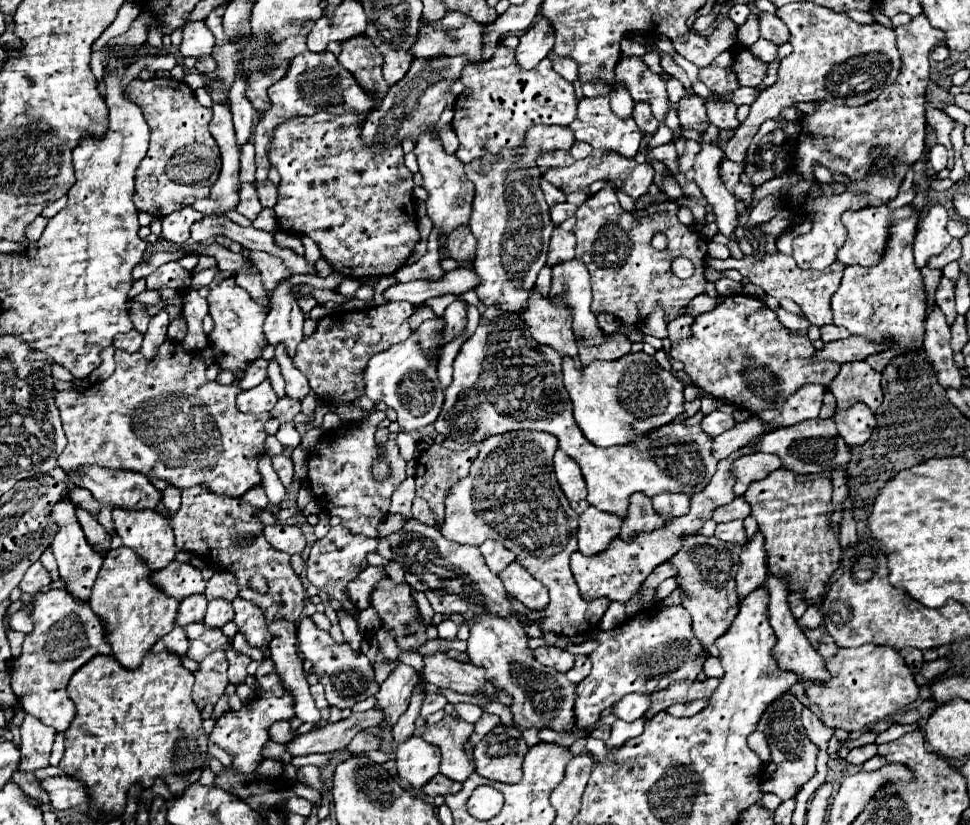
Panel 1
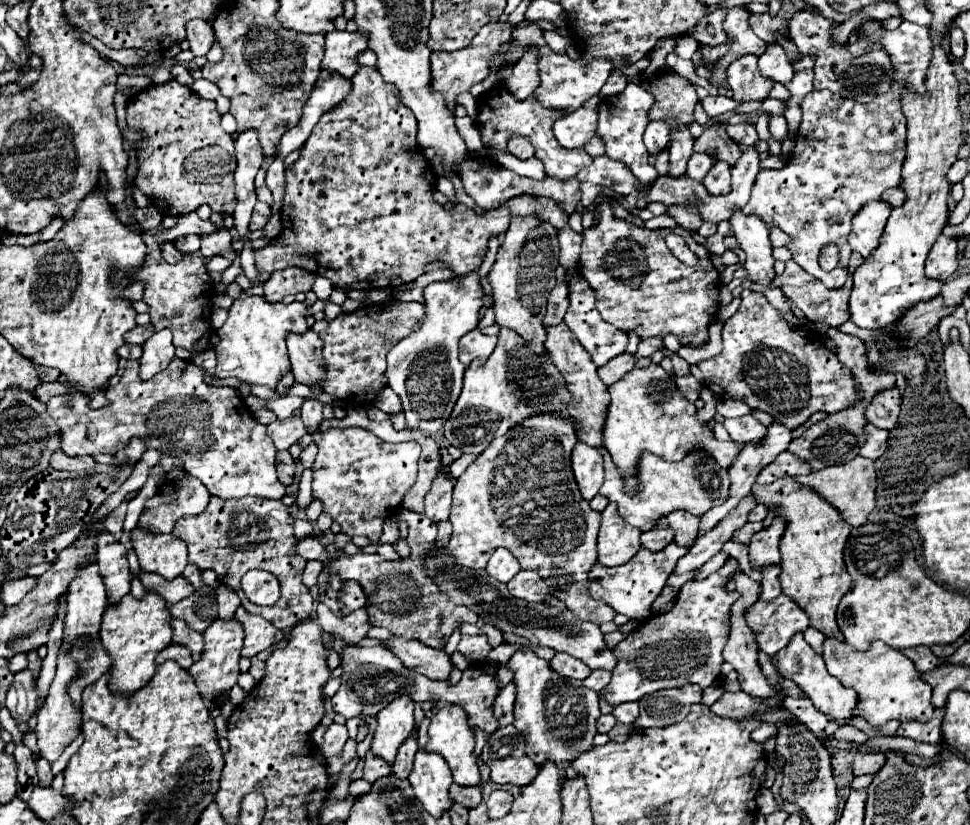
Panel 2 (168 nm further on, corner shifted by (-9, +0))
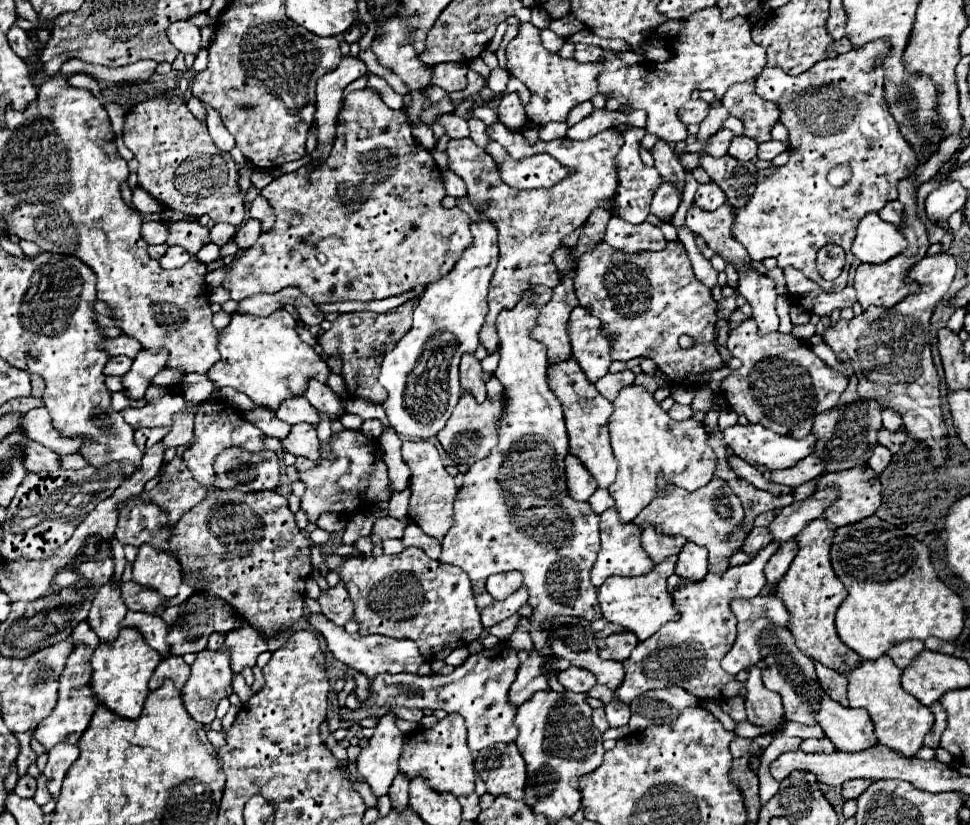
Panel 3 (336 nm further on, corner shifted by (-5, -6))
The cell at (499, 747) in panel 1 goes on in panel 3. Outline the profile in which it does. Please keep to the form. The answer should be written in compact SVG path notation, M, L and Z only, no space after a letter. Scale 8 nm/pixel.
M514 742L494 744L478 752L476 770L486 782L486 790L494 796L506 794L512 800L522 800L526 784L524 758Z

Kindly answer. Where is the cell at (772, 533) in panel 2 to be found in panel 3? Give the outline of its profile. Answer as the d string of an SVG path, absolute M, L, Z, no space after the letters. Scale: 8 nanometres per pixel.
M826 488L826 490L818 490L816 496L810 496L802 502L792 502L790 506L784 506L782 512L768 526L772 542L784 544L788 538L792 540L798 532L804 530L804 526L810 520L822 516L824 508L828 508L834 498L836 498L836 492L832 488Z

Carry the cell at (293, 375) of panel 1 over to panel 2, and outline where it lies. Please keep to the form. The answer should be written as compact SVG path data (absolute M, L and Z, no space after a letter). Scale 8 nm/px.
M308 398L302 408L300 408L300 418L308 430L308 434L314 434L322 422L322 402L318 402L316 398Z

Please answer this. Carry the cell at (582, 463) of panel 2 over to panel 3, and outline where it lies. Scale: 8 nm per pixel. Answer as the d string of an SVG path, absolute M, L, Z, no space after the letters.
M572 454L566 456L566 482L568 494L578 502L586 502L598 488L592 474L582 466L582 460Z

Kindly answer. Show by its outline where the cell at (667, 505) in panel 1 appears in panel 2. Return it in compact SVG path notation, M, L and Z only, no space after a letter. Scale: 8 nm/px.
M676 510L668 516L668 524L672 530L676 530L676 538L674 542L678 546L694 546L696 542L696 536L698 536L698 530L700 530L700 518L696 518L694 514L688 514L688 512L682 512L682 510Z

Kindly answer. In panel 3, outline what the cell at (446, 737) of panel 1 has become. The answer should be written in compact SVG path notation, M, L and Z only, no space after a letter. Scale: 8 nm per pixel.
M448 714L432 728L418 728L412 734L414 736L408 736L402 748L400 772L404 772L408 778L424 776L428 784L438 792L452 792L454 796L468 796L470 792L474 792L474 758L470 758L470 750L466 746L466 728L460 714Z

